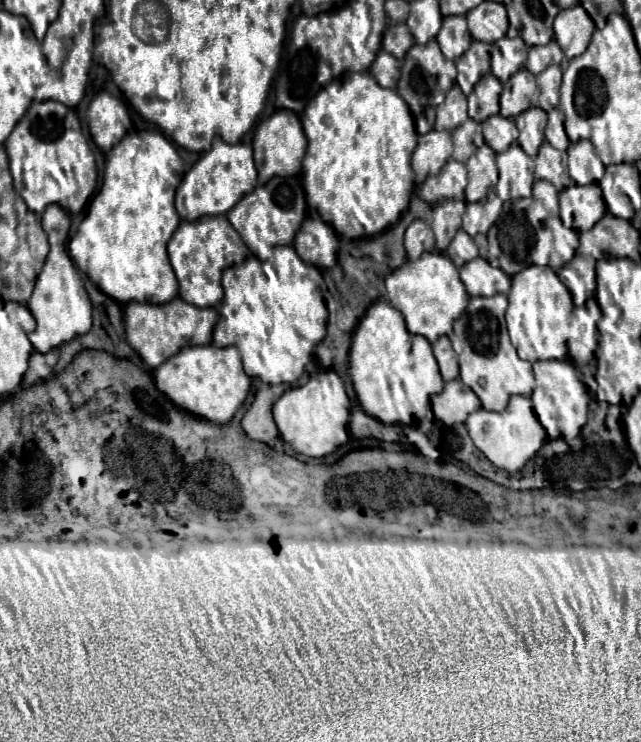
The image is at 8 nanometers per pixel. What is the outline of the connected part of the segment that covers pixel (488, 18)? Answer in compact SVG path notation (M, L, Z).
M484 1L472 11L468 11L466 21L468 21L468 31L472 39L484 41L484 43L494 43L502 39L508 29L506 7L494 1Z

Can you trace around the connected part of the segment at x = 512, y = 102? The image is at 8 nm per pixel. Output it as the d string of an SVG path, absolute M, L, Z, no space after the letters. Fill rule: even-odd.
M520 69L504 83L504 91L500 95L500 113L504 117L516 117L518 113L532 107L536 97L536 77L528 69Z

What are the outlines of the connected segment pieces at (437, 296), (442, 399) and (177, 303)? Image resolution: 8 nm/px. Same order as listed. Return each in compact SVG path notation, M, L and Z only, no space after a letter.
M440 251L422 253L416 261L406 261L394 269L386 277L386 293L390 303L404 315L408 331L426 337L430 343L442 335L452 335L452 323L462 315L470 299L462 287L458 269Z
M452 379L444 385L440 395L430 397L434 417L444 425L464 423L466 417L480 407L480 399L460 379Z
M180 297L172 299L170 303L127 303L124 313L124 327L126 327L126 341L140 357L150 365L158 367L170 355L178 353L182 347L188 345L208 345L212 341L212 329L218 321L218 311L212 307L200 309L194 307Z

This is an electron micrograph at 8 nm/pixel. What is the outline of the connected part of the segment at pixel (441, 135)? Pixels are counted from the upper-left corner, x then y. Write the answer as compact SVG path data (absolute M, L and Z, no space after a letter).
M430 131L420 135L418 145L412 155L412 169L416 173L416 183L424 183L428 175L438 175L452 155L452 137L448 131Z

